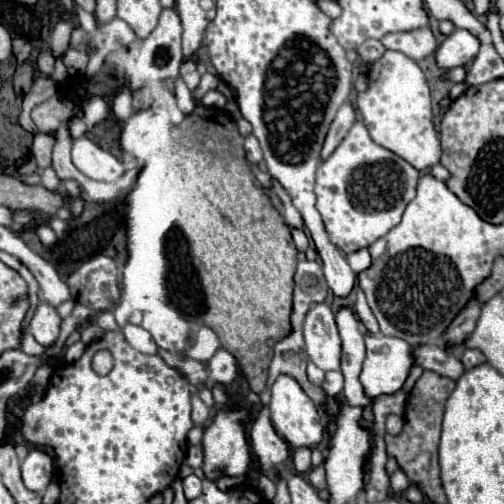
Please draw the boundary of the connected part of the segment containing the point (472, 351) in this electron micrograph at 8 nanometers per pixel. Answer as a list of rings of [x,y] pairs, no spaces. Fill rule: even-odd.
[[[464,348],[464,350],[462,350],[462,356],[460,356],[460,362],[464,364],[464,368],[474,368],[474,366],[486,362],[486,358],[484,358],[484,354],[482,354],[480,350],[476,350],[476,348]]]

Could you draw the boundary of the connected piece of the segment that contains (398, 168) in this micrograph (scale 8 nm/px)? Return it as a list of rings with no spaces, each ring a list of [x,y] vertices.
[[[358,120],[350,128],[348,136],[340,142],[340,146],[330,154],[330,158],[324,164],[320,164],[316,170],[316,208],[324,218],[330,240],[344,254],[350,254],[360,248],[368,248],[372,242],[388,234],[388,230],[392,230],[400,222],[406,204],[416,196],[418,178],[420,172],[412,164],[408,164],[404,158],[396,156],[394,152],[382,148],[380,144],[376,144],[368,136],[366,126]]]

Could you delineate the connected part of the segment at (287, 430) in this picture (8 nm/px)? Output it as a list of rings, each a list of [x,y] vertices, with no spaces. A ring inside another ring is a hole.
[[[280,374],[276,378],[276,382],[272,384],[270,388],[272,392],[272,398],[270,398],[270,416],[272,416],[272,422],[276,426],[276,430],[282,434],[282,438],[292,446],[292,448],[300,448],[300,446],[316,446],[322,436],[324,436],[324,426],[320,422],[320,416],[318,416],[318,410],[314,406],[314,402],[304,394],[302,386],[292,378],[292,376],[286,376],[286,374]]]

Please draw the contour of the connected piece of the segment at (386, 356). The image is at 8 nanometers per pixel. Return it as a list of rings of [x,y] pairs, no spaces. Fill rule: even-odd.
[[[368,334],[360,382],[370,398],[394,394],[402,388],[412,364],[408,342],[384,334]]]

